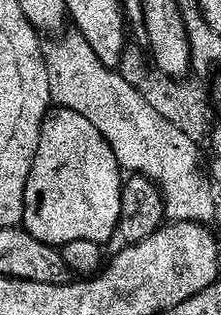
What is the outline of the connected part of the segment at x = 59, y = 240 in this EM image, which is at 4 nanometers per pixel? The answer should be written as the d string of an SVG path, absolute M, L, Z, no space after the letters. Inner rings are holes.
M58 109L49 116L42 144L38 147L38 156L34 163L34 174L31 176L31 191L24 220L25 230L35 235L42 243L63 248L72 241L92 241L103 245L120 231L122 221L122 188L124 172L118 162L112 145L102 135L100 129L88 121L88 117L80 117L80 113Z

